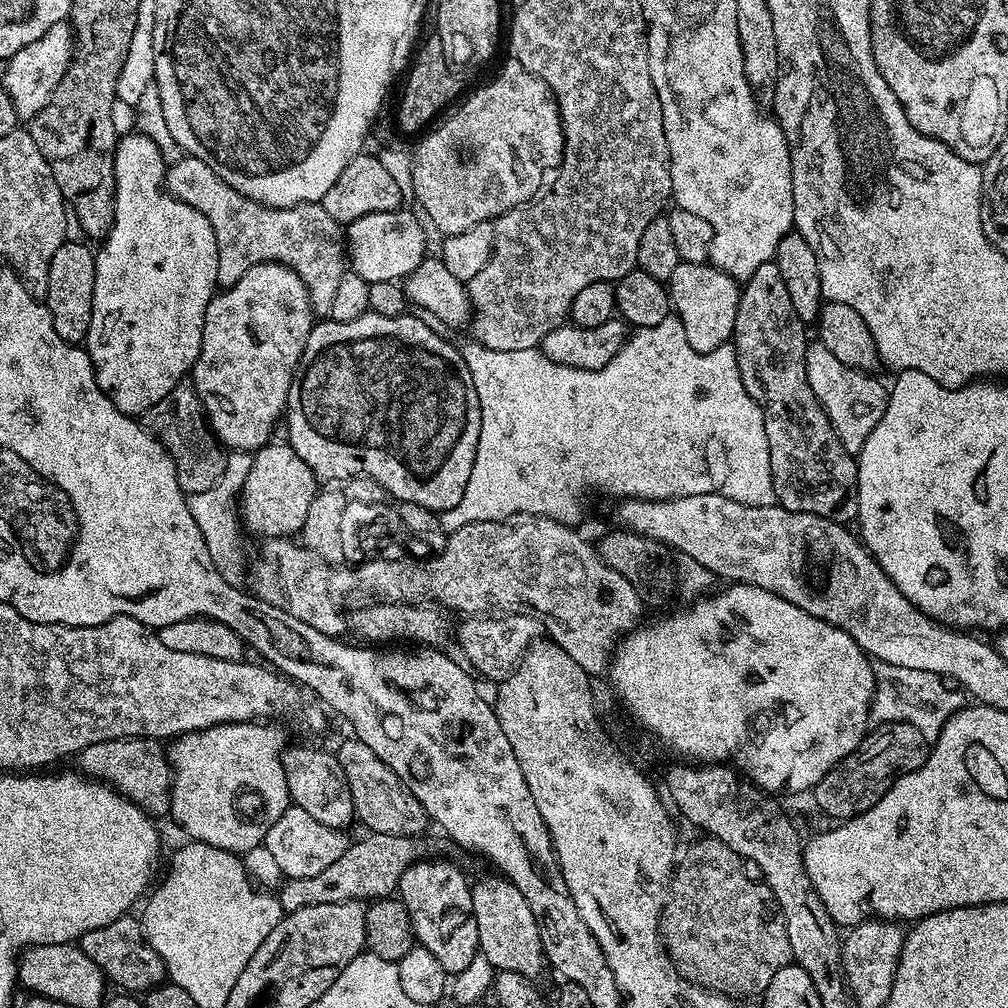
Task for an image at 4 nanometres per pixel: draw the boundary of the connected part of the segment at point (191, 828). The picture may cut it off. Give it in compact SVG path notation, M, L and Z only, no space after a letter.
M238 722L237 724L215 724L201 732L188 732L185 736L177 736L167 745L168 765L172 768L172 811L171 819L176 819L184 827L184 832L189 841L201 840L204 844L214 846L218 850L226 850L237 854L245 854L255 847L263 845L266 834L278 818L290 807L290 797L288 794L288 783L284 777L284 762L282 753L286 747L284 732L280 728L275 728L272 722Z

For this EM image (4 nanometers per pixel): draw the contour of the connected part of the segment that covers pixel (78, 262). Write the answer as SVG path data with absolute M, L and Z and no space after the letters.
M72 239L58 246L58 250L54 250L54 258L50 258L48 263L48 313L54 322L54 330L58 330L60 337L71 344L87 341L94 302L95 273L96 258L93 249Z

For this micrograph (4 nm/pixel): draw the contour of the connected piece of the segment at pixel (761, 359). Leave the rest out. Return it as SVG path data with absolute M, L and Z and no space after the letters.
M776 263L758 266L758 270L754 270L740 288L737 318L730 340L736 350L742 386L764 412L773 490L779 497L779 507L791 512L818 514L827 520L855 521L858 510L856 460L844 449L842 442L838 442L838 434L834 434L830 418L826 418L818 398L814 398L814 390L810 390L810 382L806 378L806 350L810 337L804 332L807 332L806 326L790 302L790 293L786 290L786 282L782 282L782 274L778 274Z

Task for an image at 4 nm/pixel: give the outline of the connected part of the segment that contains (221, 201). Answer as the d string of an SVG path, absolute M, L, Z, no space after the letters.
M184 154L180 161L167 165L164 187L171 196L194 206L214 230L218 242L217 285L238 282L255 264L275 262L292 268L302 278L317 317L328 316L338 282L346 271L346 236L342 225L326 214L323 203L299 204L293 208L268 208L246 198L234 186L222 182L202 158Z

